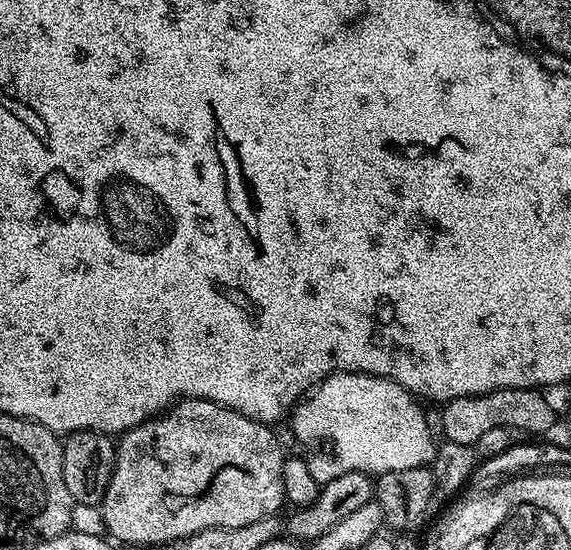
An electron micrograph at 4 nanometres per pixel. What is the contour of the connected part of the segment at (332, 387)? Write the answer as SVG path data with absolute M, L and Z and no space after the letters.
M334 372L321 381L293 409L292 416L293 419L323 420L326 423L326 425L314 424L302 432L304 443L318 444L321 440L326 440L327 446L330 447L314 448L310 456L305 457L306 464L312 470L312 478L320 482L325 482L330 477L339 476L345 472L381 474L396 470L425 468L433 465L436 460L436 437L428 430L423 405L411 396L407 388L383 376L370 376L366 372Z

